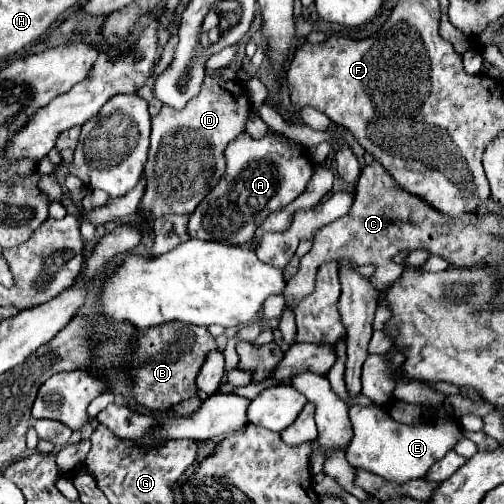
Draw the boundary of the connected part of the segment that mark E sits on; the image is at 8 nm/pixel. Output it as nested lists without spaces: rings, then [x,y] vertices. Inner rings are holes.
[[[352,406],[350,420],[354,426],[354,438],[346,448],[346,458],[354,468],[362,468],[372,474],[380,474],[390,482],[408,482],[426,476],[428,468],[446,456],[454,444],[462,438],[458,422],[442,422],[438,426],[398,424],[388,416],[382,406]]]

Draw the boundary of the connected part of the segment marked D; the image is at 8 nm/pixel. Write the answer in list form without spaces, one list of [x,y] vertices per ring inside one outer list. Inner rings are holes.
[[[208,74],[202,84],[202,92],[194,96],[182,110],[162,108],[158,116],[152,118],[152,134],[150,134],[150,152],[144,168],[146,192],[140,200],[138,212],[146,222],[154,222],[160,216],[168,214],[192,214],[194,208],[202,202],[208,190],[216,186],[218,178],[224,174],[224,150],[238,134],[246,130],[246,122],[250,118],[250,100],[242,84],[234,80],[226,80],[218,74]]]

